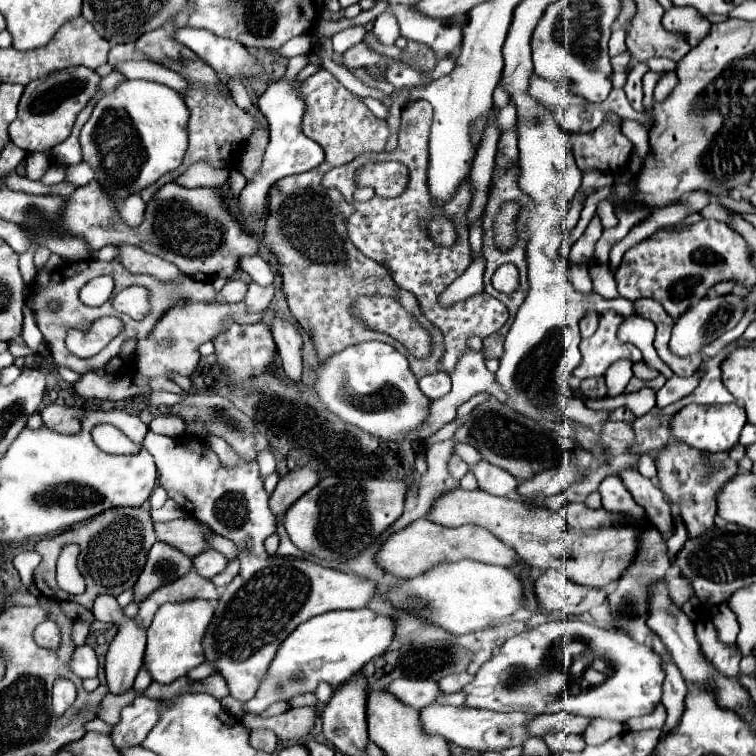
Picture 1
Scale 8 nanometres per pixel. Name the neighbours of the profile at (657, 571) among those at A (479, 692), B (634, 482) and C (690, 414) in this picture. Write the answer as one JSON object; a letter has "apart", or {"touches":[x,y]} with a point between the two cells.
{"A":{"touches":[640,643]},"B":{"touches":[659,531]},"C":"apart"}

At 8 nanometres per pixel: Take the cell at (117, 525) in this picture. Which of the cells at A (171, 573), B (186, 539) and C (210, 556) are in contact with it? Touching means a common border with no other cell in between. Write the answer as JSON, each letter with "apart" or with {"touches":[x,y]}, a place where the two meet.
{"A":{"touches":[144,564]},"B":{"touches":[154,531]},"C":"apart"}

